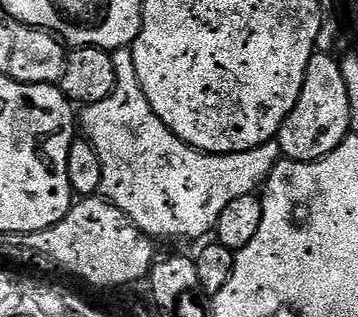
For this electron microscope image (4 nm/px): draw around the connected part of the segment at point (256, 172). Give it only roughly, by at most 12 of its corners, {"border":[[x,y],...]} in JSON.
{"border":[[132,47],[79,128],[146,236],[197,240],[269,179],[276,139],[215,156],[151,110]]}

